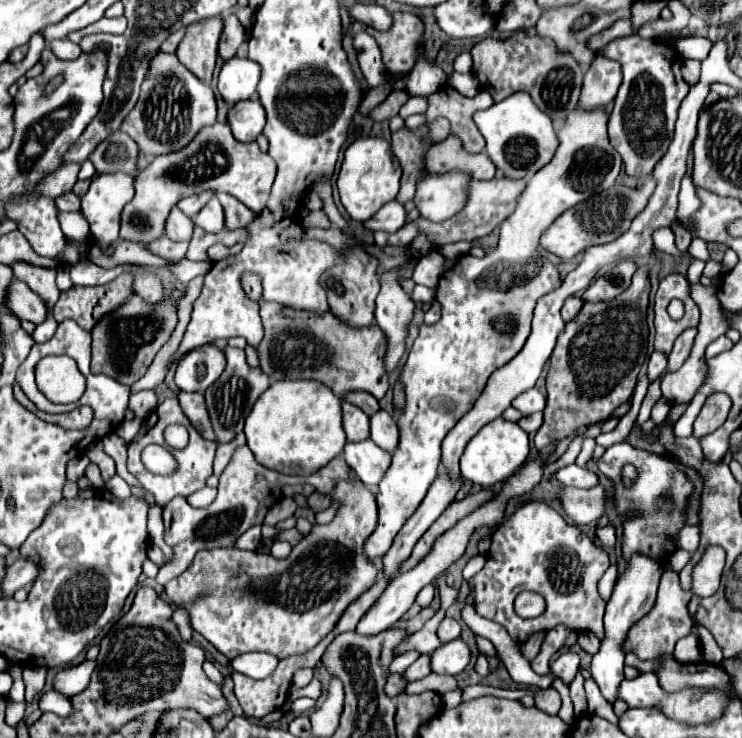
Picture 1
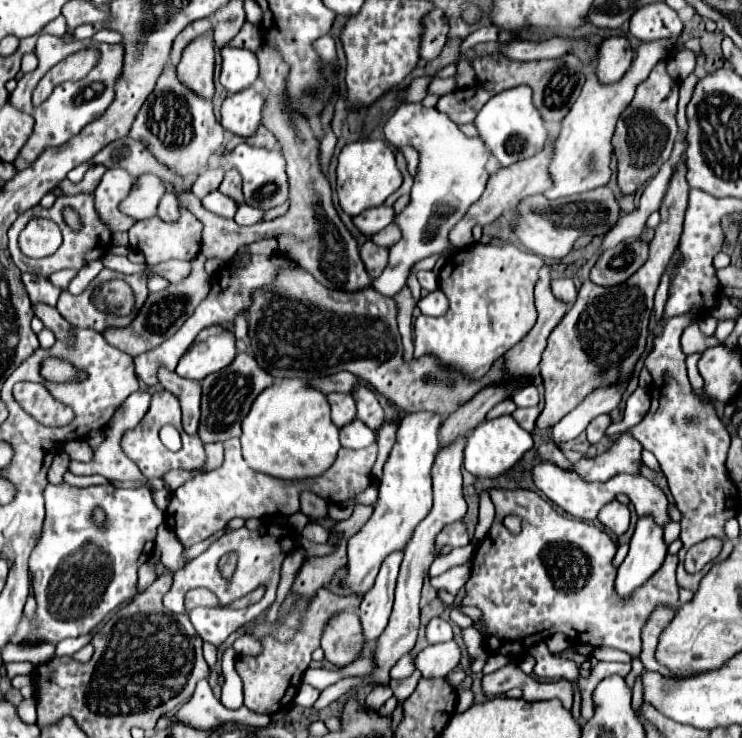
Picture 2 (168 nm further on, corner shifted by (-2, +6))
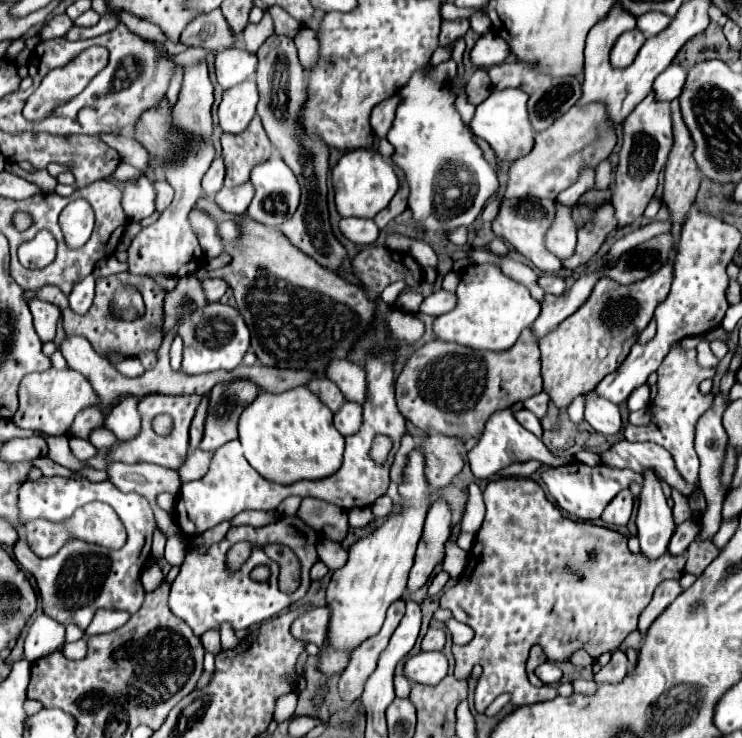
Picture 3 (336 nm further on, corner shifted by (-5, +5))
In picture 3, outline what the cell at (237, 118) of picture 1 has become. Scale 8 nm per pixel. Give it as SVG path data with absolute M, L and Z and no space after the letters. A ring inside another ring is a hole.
M252 79L244 81L240 87L224 91L222 103L218 107L222 131L232 135L242 133L254 119L256 105L258 105L258 89Z

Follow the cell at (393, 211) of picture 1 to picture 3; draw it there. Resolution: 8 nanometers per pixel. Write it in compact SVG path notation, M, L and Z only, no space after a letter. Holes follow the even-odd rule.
M348 217L348 219L342 219L340 221L340 229L342 233L358 243L358 245L370 245L378 239L378 225L374 223L374 219L358 219L358 217Z

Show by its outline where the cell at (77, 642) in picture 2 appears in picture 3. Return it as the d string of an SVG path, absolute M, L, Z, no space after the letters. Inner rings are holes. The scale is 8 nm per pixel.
M100 611L100 615L96 615L96 619L88 625L84 639L88 639L90 635L96 635L96 633L114 631L116 627L122 627L128 619L130 619L130 615L124 611Z

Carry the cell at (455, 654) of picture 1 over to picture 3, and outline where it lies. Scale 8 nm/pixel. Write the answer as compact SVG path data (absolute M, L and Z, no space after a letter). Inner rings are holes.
M422 651L406 661L404 673L414 683L438 685L448 673L448 659L442 651L432 651L432 653Z

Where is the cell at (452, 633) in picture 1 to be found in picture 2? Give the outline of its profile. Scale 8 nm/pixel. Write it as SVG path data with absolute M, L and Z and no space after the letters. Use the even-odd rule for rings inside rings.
M433 618L427 628L425 628L425 636L429 644L439 644L439 642L449 642L453 638L453 630L451 624L443 618Z

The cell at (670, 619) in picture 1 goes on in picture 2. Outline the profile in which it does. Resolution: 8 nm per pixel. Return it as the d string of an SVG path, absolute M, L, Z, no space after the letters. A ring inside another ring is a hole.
M491 488L489 494L495 504L495 520L471 558L471 576L465 584L461 606L475 606L481 610L487 652L501 652L509 656L511 662L501 670L483 676L483 694L487 698L495 698L511 688L521 688L523 700L527 702L559 698L565 708L571 708L573 686L569 682L539 682L525 676L519 668L519 658L525 656L529 648L523 644L521 648L503 646L513 646L525 640L529 644L539 644L561 632L571 642L585 642L593 648L609 646L631 656L639 656L641 628L649 614L661 604L673 608L679 606L679 586L675 582L677 556L669 554L653 578L633 592L633 598L621 598L615 592L617 568L613 566L617 544L607 532L593 524L559 514L547 500L531 490ZM509 514L517 514L525 522L523 532L517 536L501 524Z

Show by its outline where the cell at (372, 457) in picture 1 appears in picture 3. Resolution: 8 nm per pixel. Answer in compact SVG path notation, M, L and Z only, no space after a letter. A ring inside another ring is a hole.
M346 401L344 407L334 415L334 425L344 437L356 435L362 427L362 407Z

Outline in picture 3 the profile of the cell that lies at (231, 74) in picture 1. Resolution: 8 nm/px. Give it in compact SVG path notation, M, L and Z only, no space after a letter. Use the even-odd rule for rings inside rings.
M230 47L216 53L216 79L222 89L230 89L234 85L244 83L252 73L256 73L258 59L254 53L246 49Z

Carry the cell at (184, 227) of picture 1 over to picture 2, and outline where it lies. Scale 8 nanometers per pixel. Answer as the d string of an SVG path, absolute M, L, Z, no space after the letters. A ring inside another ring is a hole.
M167 192L167 194L161 198L159 208L157 208L157 216L159 216L161 220L165 220L165 222L177 220L177 216L179 216L179 204L177 204L177 198L175 198L173 194Z

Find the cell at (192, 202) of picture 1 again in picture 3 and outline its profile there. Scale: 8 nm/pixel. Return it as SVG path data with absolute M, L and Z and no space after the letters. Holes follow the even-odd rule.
M216 157L212 161L212 167L206 171L202 179L202 189L206 197L212 199L222 189L222 183L224 183L224 163L222 163L222 157Z

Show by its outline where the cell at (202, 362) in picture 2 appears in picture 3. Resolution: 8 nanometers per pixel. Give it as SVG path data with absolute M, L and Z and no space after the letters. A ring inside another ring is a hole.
M210 303L208 307L202 307L200 311L194 311L184 323L178 327L180 337L184 339L184 361L182 371L186 375L200 375L210 371L234 371L240 363L244 353L250 347L250 331L242 319L242 315L222 303Z

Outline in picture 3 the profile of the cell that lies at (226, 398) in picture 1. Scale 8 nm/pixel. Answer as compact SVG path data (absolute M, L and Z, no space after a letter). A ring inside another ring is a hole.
M248 379L216 383L208 391L208 415L200 449L216 451L226 441L238 437L238 419L242 411L258 397L262 389Z

